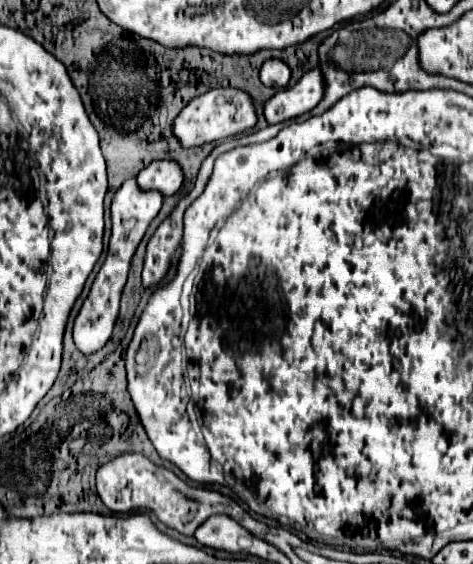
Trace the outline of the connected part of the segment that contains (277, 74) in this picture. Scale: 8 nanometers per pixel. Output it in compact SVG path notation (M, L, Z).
M266 60L260 68L260 82L272 88L284 88L290 80L290 68L282 60Z

